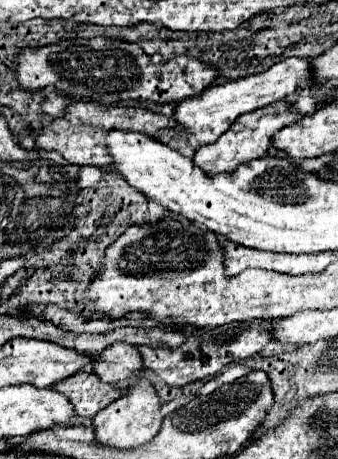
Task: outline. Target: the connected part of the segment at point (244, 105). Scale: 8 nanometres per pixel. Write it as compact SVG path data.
M286 58L286 60L274 64L272 68L268 68L266 72L246 76L240 80L232 80L222 86L206 88L200 96L188 98L176 106L176 122L182 126L182 130L180 132L174 128L160 130L158 140L182 154L192 154L200 146L216 142L234 124L234 120L240 114L252 112L252 110L268 106L272 102L278 102L282 98L286 98L288 94L292 94L298 86L306 86L306 84L310 84L308 60L306 58Z

